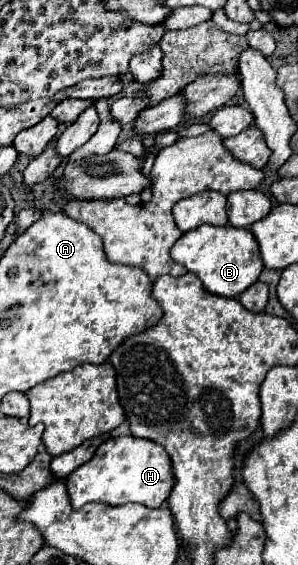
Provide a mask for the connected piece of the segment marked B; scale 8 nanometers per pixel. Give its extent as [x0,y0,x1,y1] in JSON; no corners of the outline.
[170,225,264,297]

